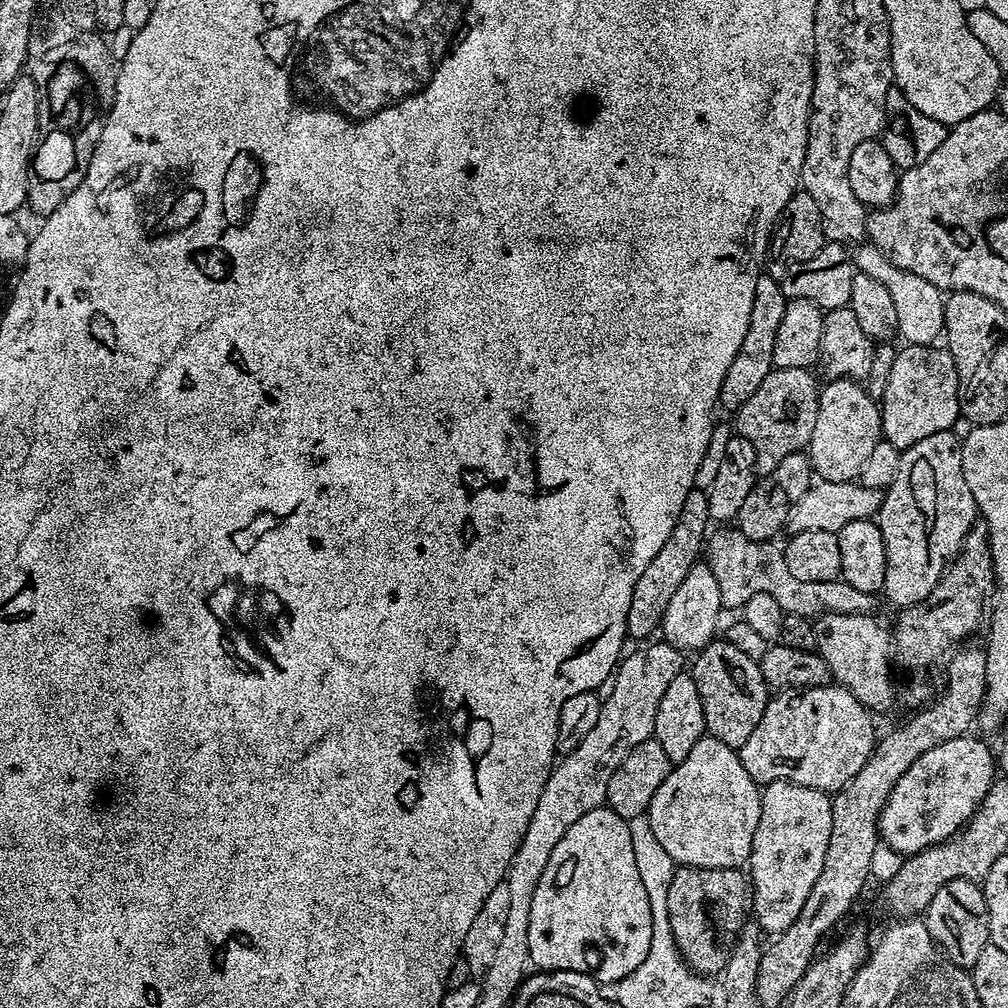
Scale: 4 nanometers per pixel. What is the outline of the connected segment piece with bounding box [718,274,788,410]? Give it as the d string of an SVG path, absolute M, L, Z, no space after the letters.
M761 274L754 282L754 306L750 306L750 324L746 326L746 336L742 338L742 346L730 362L730 370L722 378L720 387L720 399L718 401L721 409L729 408L735 410L743 406L746 398L762 386L762 378L773 370L772 359L774 358L774 334L778 334L778 325L782 322L782 314L786 310L788 300L782 294L779 279L774 275Z

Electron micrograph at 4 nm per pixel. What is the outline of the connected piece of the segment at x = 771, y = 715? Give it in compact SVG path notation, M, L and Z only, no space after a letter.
M835 682L821 688L784 690L769 699L762 718L745 744L738 749L740 761L742 766L746 766L746 774L750 774L750 778L761 786L775 780L785 780L834 794L846 786L846 782L850 782L862 766L866 766L870 754L876 749L878 731L872 725L872 719L873 713L864 708L854 694Z

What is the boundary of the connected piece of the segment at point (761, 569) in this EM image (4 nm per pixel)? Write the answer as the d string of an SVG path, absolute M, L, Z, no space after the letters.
M732 526L717 528L720 529L717 532L715 529L706 540L706 563L720 584L720 603L725 609L740 610L746 598L754 594L770 594L774 602L782 606L784 613L793 612L809 618L822 616L825 612L866 616L873 611L877 600L873 593L854 590L854 586L839 578L830 582L802 582L790 574L783 551L779 547L775 548L775 543L751 540Z

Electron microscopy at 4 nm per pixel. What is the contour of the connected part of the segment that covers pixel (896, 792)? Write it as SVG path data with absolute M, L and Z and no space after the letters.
M976 734L950 738L950 742L942 742L942 746L934 746L934 750L926 750L914 766L910 766L898 778L898 782L892 790L890 796L886 798L886 804L880 815L879 839L884 840L896 852L901 852L901 857L907 858L916 852L921 852L924 848L929 848L935 844L941 844L943 840L951 840L956 833L971 820L976 812L976 807L986 798L990 790L992 781L998 776L998 760L988 749L988 744L984 740L979 740Z

